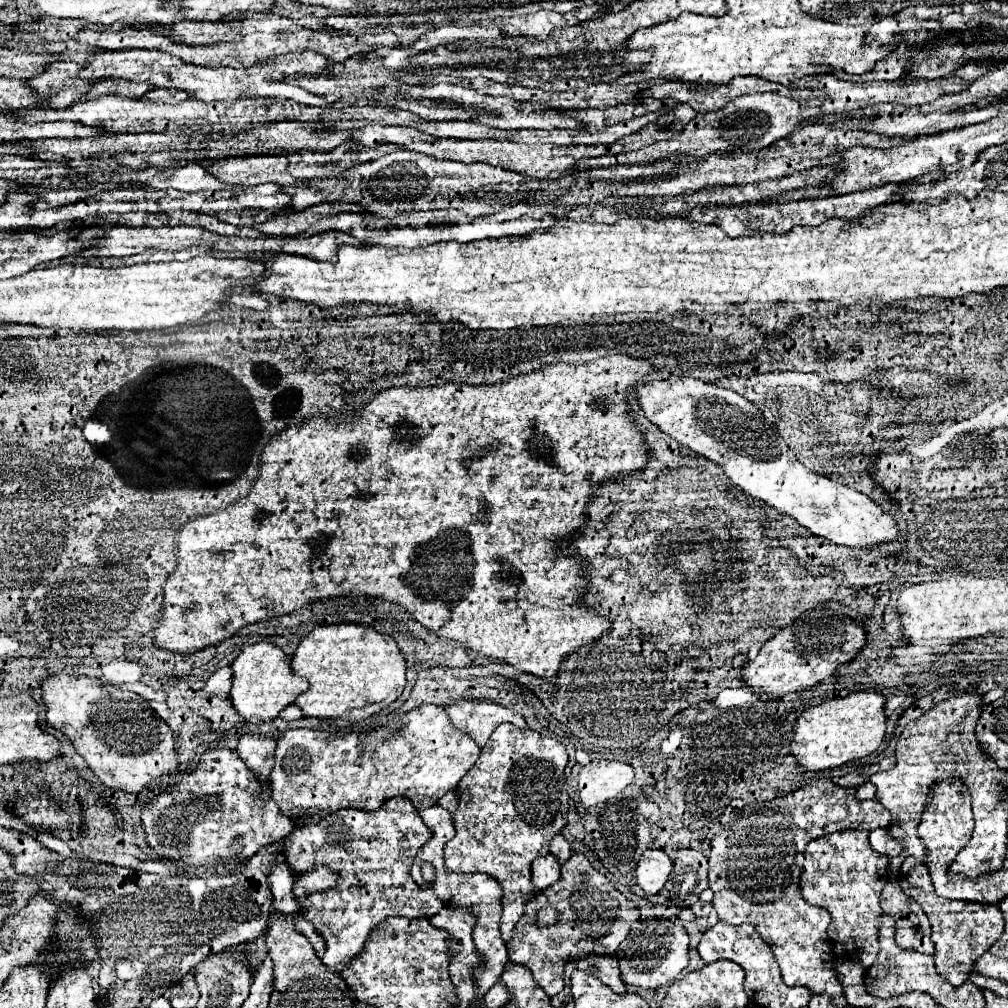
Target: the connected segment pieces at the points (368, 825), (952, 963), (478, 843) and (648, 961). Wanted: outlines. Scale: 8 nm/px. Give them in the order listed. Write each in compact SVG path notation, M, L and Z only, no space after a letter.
M392 798L380 806L376 812L362 812L362 810L336 810L328 816L324 816L316 824L308 824L302 828L294 828L284 838L284 856L288 862L288 868L296 878L300 874L316 868L316 866L330 866L330 870L336 874L336 888L326 892L308 894L304 898L304 906L300 906L300 916L316 928L316 932L326 940L326 954L322 962L342 972L344 964L362 952L364 942L368 934L386 918L386 916L406 916L406 918L432 918L442 906L442 900L436 900L436 894L432 890L422 890L410 876L410 866L420 850L420 846L430 840L432 832L422 822L418 810L408 802L408 798Z
M908 856L900 868L900 886L906 896L916 900L928 914L932 924L932 942L936 946L936 968L952 984L960 986L970 976L972 962L984 954L1002 934L1004 920L998 906L980 906L978 902L964 900L944 900L936 896L934 886L928 876L928 868L914 856Z
M500 724L486 746L480 752L480 758L472 770L460 780L456 786L458 808L452 814L456 836L444 846L444 864L452 872L486 872L496 878L504 890L502 898L502 918L500 918L500 934L502 940L512 938L514 924L522 916L524 904L536 894L530 882L530 864L538 856L546 856L550 850L550 840L564 828L566 812L568 812L568 794L566 794L566 778L564 768L568 762L566 748L548 736L542 736L530 728L520 730L512 724Z
M640 920L632 924L628 938L616 950L620 976L624 984L638 988L660 988L676 980L676 976L688 966L688 934L680 924L670 920Z

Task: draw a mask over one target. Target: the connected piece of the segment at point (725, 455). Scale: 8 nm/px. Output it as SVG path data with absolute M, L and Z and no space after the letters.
M670 376L666 380L638 386L636 398L648 420L662 432L698 456L720 464L726 476L748 496L768 502L778 512L792 516L812 534L856 548L872 548L880 542L898 538L898 528L892 516L888 516L866 494L828 476L810 472L774 432L772 422L766 424L764 414L746 396L698 378Z

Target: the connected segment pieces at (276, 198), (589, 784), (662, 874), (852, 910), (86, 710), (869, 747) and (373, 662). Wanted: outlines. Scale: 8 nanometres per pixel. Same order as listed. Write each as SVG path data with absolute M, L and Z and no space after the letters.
M278 184L236 186L236 200L244 208L260 208L270 214L278 214L290 206L290 196L284 194Z
M592 760L578 774L580 802L590 808L594 804L616 798L626 786L632 784L634 768L616 760Z
M646 850L636 866L636 882L646 894L658 894L672 872L672 860L664 850Z
M844 830L834 832L822 838L812 840L804 850L804 872L800 878L804 900L812 906L822 906L830 912L832 922L828 926L828 938L836 944L842 944L848 960L858 960L864 968L874 964L878 954L878 916L880 908L880 892L888 882L888 856L874 852L868 844L868 832L864 830Z
M60 674L46 682L50 682L42 690L48 710L46 722L72 740L76 752L88 762L102 784L114 790L140 792L152 780L178 772L172 730L142 696L86 676Z
M852 692L804 710L794 724L790 754L804 770L826 770L872 754L884 740L884 696L876 692Z
M334 624L334 626L318 626L314 628L296 648L296 654L292 656L292 672L300 678L308 680L308 690L296 698L296 706L302 710L306 718L314 716L320 720L326 718L338 718L342 712L352 708L364 708L374 702L386 700L386 704L392 704L406 686L406 660L400 654L400 648L394 638L388 634L380 634L372 628L360 626L360 624Z

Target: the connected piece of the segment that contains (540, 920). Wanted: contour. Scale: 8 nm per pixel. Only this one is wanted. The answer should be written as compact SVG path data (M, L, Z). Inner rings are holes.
M550 904L548 908L542 908L540 912L536 912L536 926L552 926L556 924L556 920L558 920L558 914Z

